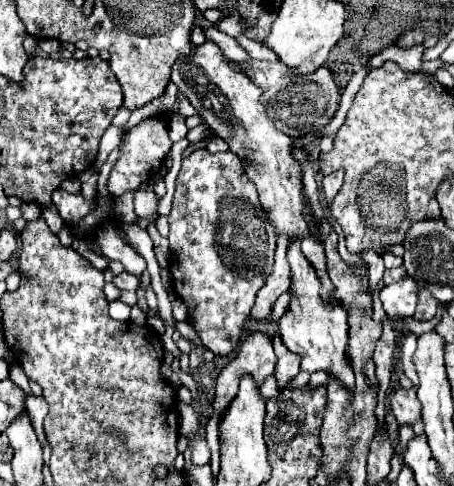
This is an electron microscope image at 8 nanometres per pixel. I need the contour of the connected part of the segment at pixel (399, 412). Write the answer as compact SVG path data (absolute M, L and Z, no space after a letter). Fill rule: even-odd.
M400 388L390 394L390 404L394 410L394 416L400 426L408 424L414 426L422 414L420 414L420 400L416 398L416 388Z

